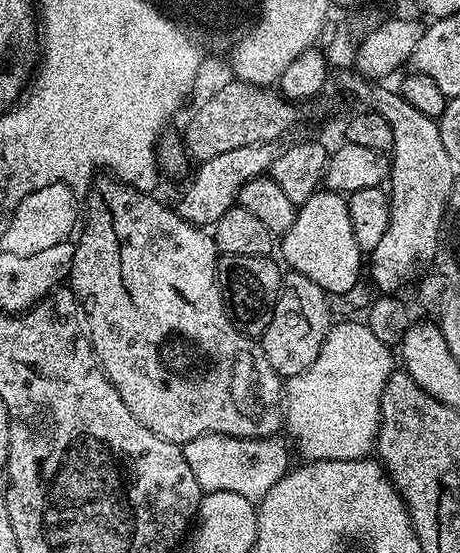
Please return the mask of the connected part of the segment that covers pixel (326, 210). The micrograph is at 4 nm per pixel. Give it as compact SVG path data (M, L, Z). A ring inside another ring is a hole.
M328 188L316 190L309 200L295 212L295 222L281 236L282 261L288 262L290 269L301 276L309 276L328 295L345 292L360 281L359 269L364 269L365 258L351 231L351 221L347 218L347 198Z

